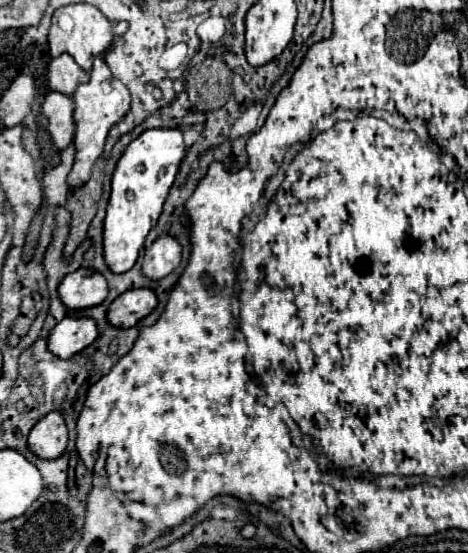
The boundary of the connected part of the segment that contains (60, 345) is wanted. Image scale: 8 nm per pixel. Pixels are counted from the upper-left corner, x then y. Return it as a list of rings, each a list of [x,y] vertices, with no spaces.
[[[67,317],[53,327],[47,339],[47,349],[61,359],[69,359],[75,353],[89,347],[97,337],[99,337],[99,329],[93,319]]]

